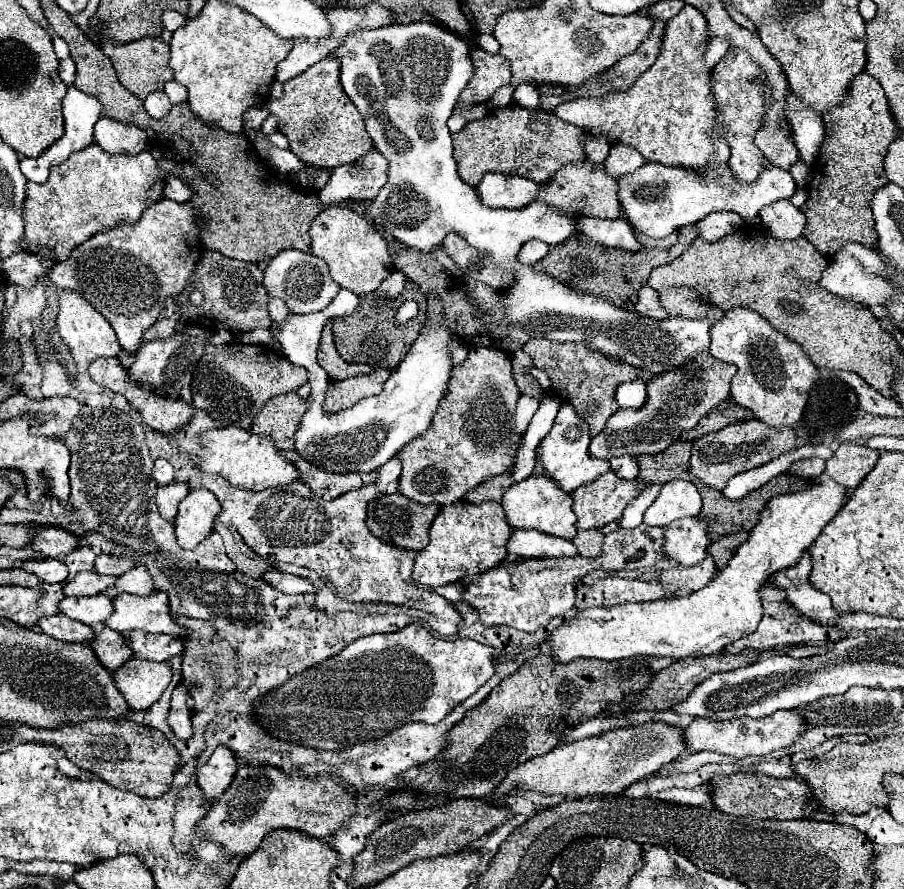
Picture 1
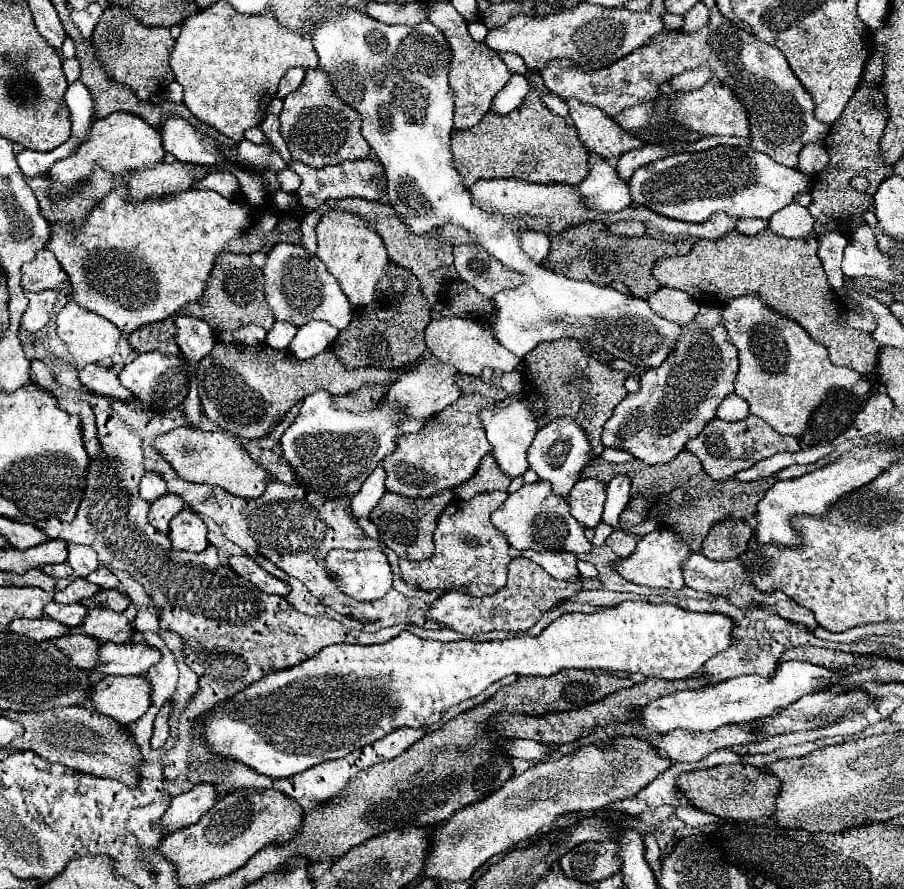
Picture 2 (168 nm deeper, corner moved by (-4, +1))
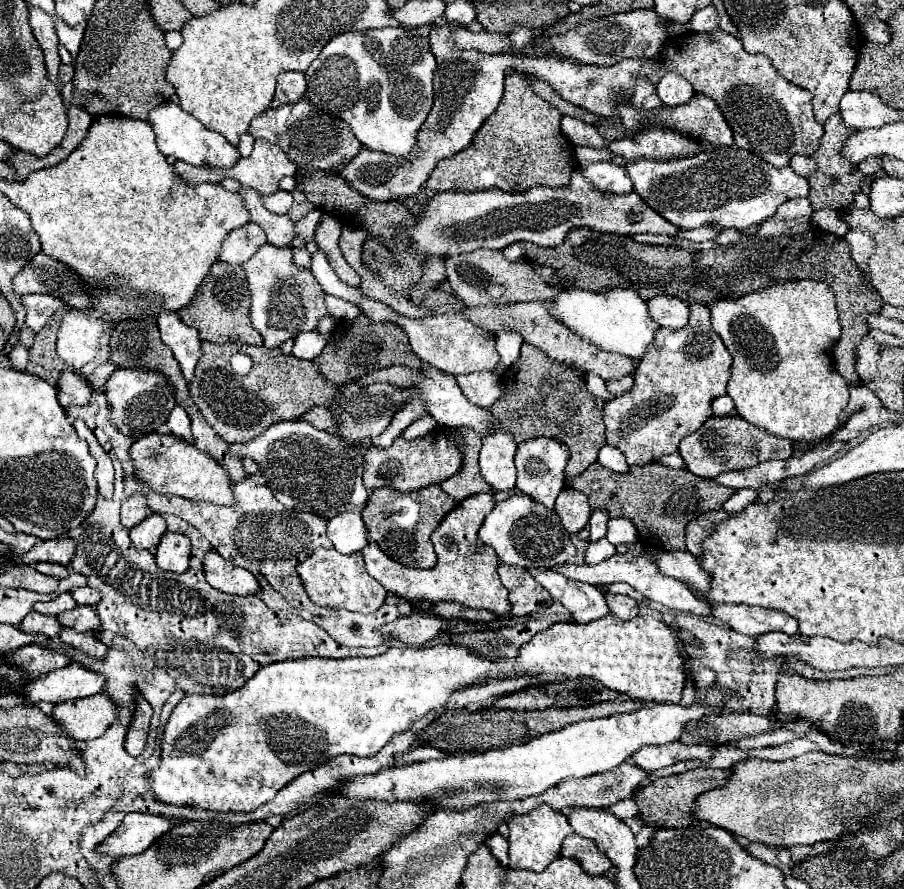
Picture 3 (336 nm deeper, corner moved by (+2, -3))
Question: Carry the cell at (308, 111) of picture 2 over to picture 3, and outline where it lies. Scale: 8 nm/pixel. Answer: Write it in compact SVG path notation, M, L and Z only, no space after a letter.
M302 96L296 104L280 104L278 108L262 112L256 120L252 120L248 132L254 138L264 138L272 144L278 144L298 168L306 170L342 168L360 152L362 146L344 120L312 106L306 96Z

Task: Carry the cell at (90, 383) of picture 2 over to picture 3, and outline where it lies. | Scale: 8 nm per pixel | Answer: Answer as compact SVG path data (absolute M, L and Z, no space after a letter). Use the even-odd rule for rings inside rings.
M64 372L58 382L58 402L68 406L86 406L92 398L92 388L88 380L74 372ZM66 394L66 396L64 396Z

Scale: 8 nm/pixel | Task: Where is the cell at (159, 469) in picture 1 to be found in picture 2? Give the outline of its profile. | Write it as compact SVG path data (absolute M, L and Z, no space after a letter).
M148 472L148 474L144 474L142 480L140 480L138 494L140 494L142 500L146 500L146 502L154 502L156 498L160 498L160 496L166 494L166 482L164 482L158 474Z

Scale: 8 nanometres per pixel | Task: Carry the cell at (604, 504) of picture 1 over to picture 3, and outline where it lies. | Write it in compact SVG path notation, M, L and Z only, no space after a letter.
M564 488L560 492L560 496L556 498L554 512L562 518L562 526L570 534L578 534L582 528L586 528L588 520L592 516L588 496L582 492L576 492L572 488Z

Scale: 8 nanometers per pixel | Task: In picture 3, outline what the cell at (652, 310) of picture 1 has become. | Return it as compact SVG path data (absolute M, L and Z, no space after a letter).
M654 296L648 300L650 316L666 328L680 330L688 324L688 304L674 296Z

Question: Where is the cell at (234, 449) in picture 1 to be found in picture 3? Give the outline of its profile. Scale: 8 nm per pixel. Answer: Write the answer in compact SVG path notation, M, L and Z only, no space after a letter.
M152 432L132 444L130 456L136 464L140 480L144 480L152 490L160 494L174 494L174 496L206 500L206 502L226 504L226 506L234 504L232 480L228 472L220 464L216 464L216 460L210 454L198 450L192 442L180 440L172 434Z

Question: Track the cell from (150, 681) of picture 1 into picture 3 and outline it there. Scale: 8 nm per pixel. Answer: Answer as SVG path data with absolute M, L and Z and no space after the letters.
M106 694L66 700L52 712L72 738L84 742L102 736L118 720L118 714L118 704Z

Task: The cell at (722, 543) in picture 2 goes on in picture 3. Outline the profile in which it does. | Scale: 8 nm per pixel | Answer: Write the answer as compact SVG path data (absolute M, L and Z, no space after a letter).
M718 510L718 512L704 512L700 514L696 520L692 520L686 528L686 548L694 554L694 556L702 556L702 542L714 534L716 524L724 522L730 514L726 510Z

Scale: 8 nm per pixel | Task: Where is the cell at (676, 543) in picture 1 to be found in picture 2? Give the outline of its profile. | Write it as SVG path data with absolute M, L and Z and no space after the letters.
M654 530L650 534L646 534L644 538L638 540L636 544L636 550L614 562L614 570L634 582L634 584L640 584L640 586L648 586L648 588L666 588L666 590L682 590L684 588L684 578L682 578L682 562L690 556L690 550L686 546L684 540L680 540L680 536L676 536L674 532L670 530Z

